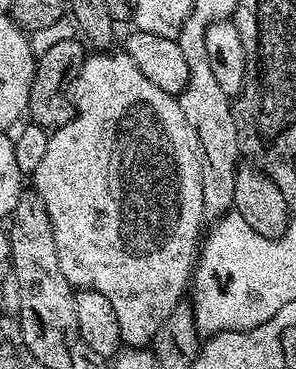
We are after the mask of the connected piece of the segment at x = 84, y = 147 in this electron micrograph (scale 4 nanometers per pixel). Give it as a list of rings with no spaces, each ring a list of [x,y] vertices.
[[[98,50],[87,55],[84,66],[72,81],[72,104],[76,111],[71,115],[63,128],[50,132],[48,150],[40,166],[32,173],[33,191],[44,202],[48,218],[52,222],[52,234],[56,238],[56,258],[60,258],[60,270],[64,278],[68,278],[71,288],[75,290],[96,290],[96,294],[104,294],[119,322],[121,343],[131,349],[145,349],[153,341],[163,322],[170,317],[177,304],[183,303],[196,261],[200,256],[200,241],[203,239],[204,225],[204,190],[202,189],[202,157],[198,150],[198,139],[194,137],[192,126],[188,126],[188,118],[184,118],[184,110],[180,110],[177,99],[169,96],[160,86],[148,82],[140,70],[136,70],[136,62],[124,50]]]

